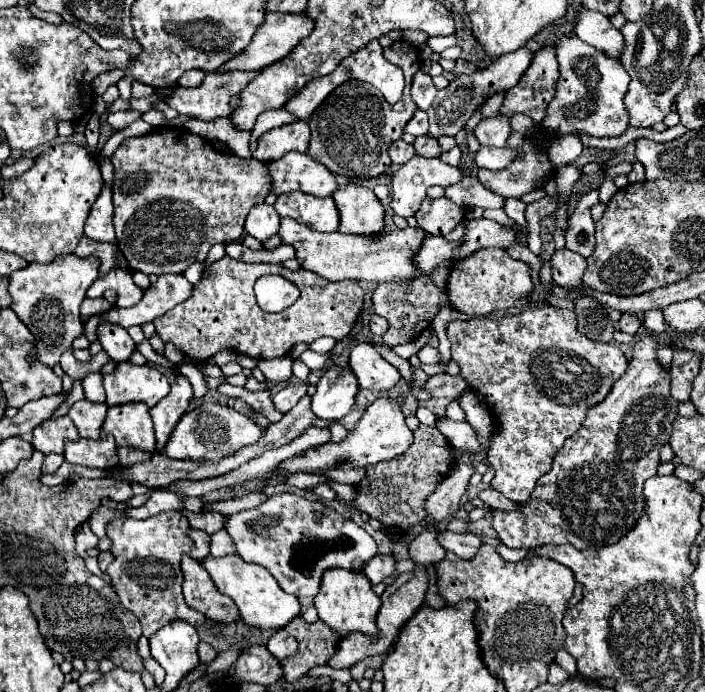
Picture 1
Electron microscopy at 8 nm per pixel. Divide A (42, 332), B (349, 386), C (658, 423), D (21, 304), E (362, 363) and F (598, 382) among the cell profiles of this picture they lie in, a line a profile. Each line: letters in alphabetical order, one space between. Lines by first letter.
A D
B
C
E
F

